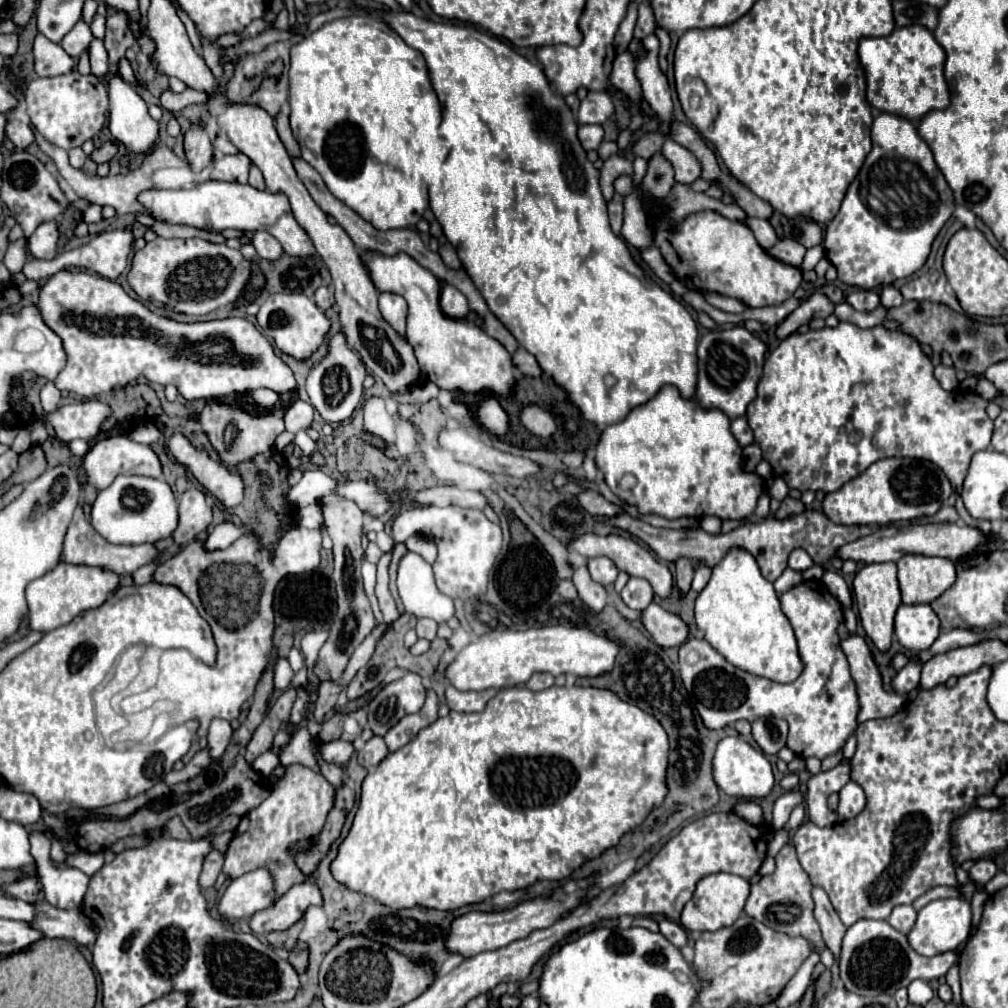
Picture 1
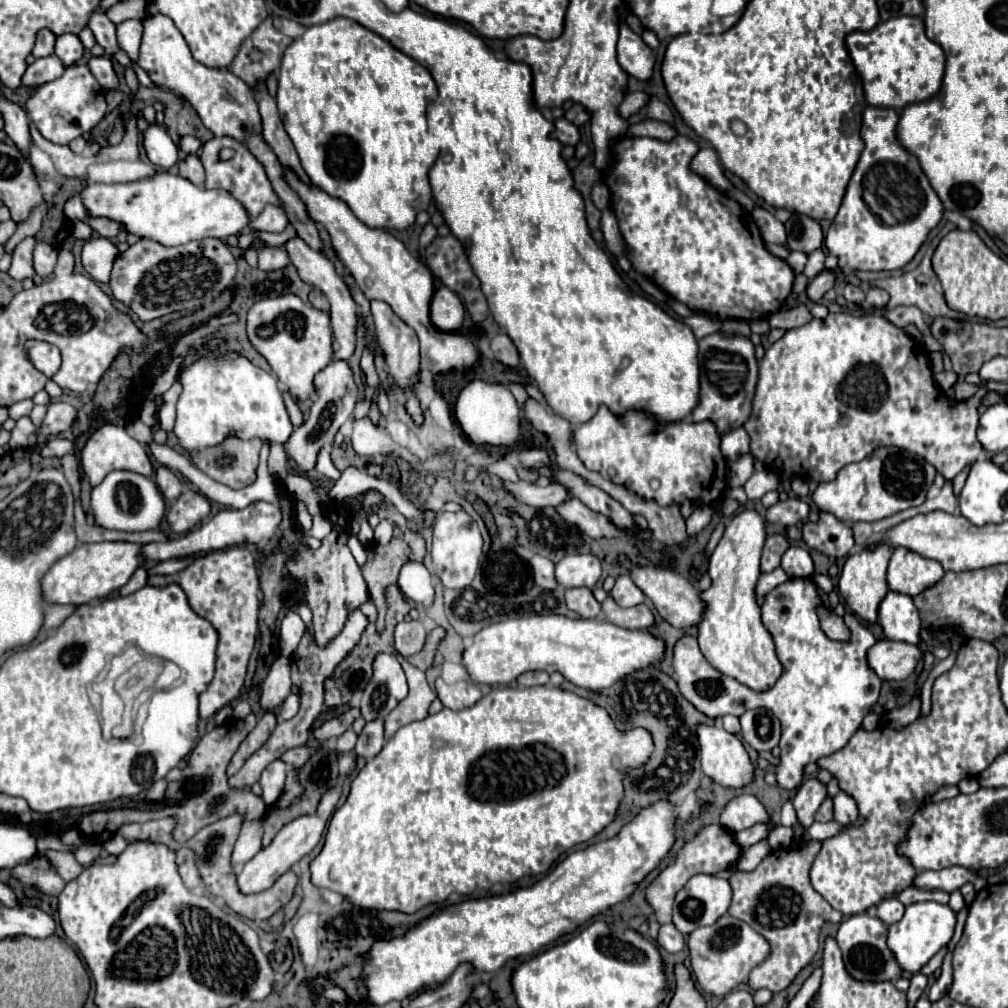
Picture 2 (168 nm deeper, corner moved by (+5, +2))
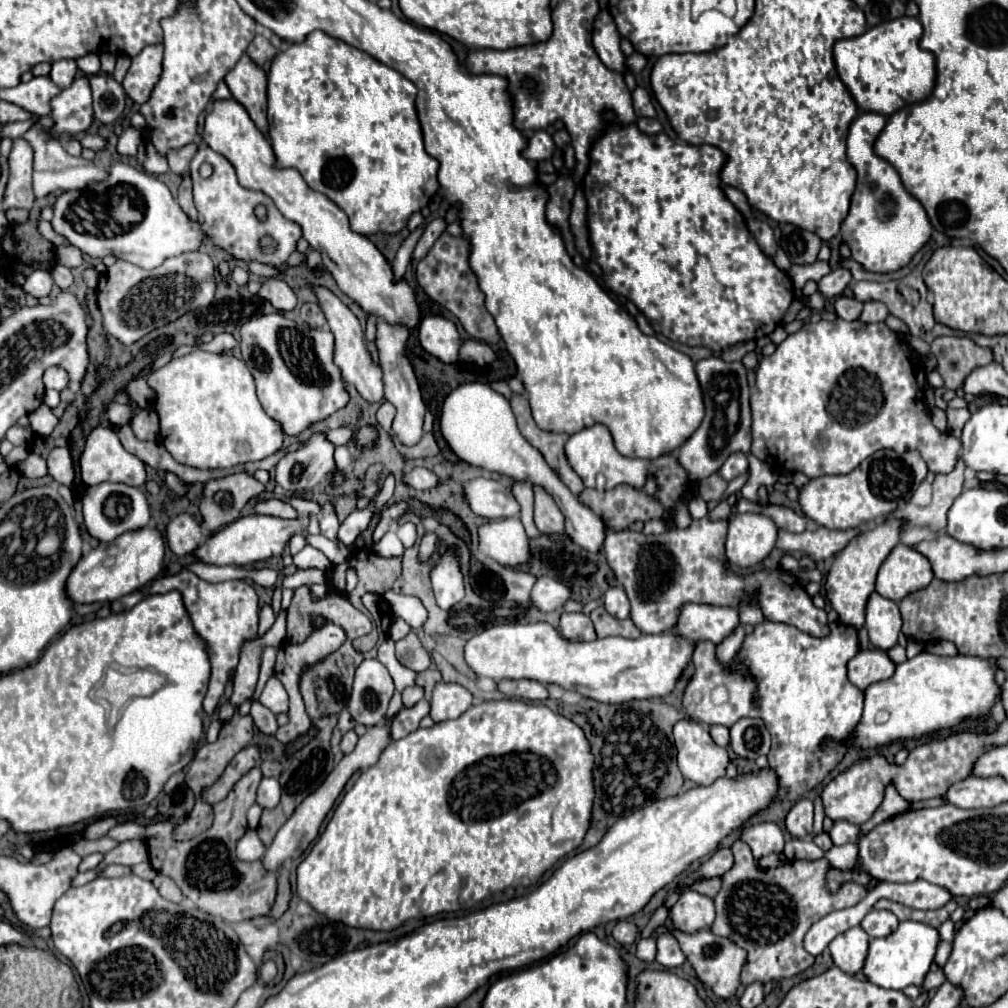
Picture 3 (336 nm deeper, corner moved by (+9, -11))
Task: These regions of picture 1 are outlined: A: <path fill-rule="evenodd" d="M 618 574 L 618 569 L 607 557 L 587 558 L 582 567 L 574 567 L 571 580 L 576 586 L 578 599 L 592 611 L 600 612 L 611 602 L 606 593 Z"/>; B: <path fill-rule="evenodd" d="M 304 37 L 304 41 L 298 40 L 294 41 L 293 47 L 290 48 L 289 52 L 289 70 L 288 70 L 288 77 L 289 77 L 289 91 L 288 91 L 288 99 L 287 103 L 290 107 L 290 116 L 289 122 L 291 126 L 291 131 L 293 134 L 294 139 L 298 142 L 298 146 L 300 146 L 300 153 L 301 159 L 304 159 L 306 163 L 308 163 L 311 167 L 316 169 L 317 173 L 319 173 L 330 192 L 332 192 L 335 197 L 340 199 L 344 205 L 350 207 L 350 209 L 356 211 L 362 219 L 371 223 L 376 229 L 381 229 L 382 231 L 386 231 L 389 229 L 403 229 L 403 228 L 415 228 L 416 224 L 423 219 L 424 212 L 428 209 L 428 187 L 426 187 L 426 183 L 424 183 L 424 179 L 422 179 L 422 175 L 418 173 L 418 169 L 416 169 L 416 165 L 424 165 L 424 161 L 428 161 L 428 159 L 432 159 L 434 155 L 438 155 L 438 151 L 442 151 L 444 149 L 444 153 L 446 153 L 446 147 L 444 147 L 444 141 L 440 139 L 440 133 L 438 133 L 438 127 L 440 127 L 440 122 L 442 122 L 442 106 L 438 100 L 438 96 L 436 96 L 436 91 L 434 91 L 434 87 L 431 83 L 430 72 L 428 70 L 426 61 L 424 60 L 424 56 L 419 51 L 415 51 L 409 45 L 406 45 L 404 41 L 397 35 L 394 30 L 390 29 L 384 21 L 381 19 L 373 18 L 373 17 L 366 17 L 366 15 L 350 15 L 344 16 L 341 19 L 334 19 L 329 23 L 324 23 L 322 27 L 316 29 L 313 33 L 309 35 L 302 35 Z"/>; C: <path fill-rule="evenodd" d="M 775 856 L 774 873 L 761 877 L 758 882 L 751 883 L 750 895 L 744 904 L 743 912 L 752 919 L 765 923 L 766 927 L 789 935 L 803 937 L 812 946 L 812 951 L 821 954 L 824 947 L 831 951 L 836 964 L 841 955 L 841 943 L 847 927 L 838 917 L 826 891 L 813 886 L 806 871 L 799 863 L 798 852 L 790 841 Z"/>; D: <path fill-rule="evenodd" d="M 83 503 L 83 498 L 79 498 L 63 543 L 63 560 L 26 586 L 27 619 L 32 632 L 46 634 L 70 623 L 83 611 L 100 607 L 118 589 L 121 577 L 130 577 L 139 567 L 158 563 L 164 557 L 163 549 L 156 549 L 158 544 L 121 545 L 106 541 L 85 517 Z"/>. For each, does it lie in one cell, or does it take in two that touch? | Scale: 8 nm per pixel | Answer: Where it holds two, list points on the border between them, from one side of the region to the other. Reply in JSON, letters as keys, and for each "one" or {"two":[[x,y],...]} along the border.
{"A":{"two":[[585,561],[589,576],[607,589]]},"B":"one","C":{"two":[[813,886],[811,888],[814,904],[813,917],[826,946]]},"D":{"two":[[62,560],[75,564],[103,566],[121,576]]}}

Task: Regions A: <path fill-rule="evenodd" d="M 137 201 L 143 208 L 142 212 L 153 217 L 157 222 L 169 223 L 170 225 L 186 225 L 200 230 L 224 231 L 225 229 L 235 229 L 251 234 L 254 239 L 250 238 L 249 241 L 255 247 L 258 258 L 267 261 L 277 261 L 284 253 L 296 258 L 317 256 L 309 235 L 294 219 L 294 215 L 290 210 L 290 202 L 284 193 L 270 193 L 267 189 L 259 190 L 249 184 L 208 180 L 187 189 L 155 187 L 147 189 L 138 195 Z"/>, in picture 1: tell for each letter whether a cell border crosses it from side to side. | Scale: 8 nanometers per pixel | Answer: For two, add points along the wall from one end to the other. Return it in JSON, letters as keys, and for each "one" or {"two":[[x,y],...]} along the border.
{"A":{"two":[[250,233],[256,230],[267,230],[285,252]]}}

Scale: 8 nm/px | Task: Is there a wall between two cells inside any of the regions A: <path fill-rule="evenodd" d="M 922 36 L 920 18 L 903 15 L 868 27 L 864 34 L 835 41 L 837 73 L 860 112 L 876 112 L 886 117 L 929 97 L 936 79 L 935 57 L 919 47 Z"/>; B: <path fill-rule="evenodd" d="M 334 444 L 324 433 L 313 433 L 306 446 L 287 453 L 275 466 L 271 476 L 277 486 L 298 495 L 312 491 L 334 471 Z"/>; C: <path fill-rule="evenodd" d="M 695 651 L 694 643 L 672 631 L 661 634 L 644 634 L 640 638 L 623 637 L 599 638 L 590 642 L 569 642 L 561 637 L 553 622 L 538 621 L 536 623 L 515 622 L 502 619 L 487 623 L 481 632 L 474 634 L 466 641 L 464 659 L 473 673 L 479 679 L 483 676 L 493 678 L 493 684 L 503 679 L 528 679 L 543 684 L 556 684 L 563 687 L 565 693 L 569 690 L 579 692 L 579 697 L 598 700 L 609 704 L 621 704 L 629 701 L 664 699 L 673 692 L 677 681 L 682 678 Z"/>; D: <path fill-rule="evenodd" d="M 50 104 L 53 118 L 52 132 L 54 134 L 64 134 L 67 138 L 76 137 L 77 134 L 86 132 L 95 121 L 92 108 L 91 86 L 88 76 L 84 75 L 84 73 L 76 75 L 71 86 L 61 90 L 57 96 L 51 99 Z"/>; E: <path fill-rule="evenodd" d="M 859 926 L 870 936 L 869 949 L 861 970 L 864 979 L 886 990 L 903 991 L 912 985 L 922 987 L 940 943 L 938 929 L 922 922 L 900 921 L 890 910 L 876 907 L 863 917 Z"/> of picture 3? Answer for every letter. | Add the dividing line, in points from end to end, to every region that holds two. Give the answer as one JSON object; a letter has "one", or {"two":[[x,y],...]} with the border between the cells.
{"A":"one","B":"one","C":"one","D":"one","E":{"two":[[900,921],[897,927],[887,935],[870,938]]}}

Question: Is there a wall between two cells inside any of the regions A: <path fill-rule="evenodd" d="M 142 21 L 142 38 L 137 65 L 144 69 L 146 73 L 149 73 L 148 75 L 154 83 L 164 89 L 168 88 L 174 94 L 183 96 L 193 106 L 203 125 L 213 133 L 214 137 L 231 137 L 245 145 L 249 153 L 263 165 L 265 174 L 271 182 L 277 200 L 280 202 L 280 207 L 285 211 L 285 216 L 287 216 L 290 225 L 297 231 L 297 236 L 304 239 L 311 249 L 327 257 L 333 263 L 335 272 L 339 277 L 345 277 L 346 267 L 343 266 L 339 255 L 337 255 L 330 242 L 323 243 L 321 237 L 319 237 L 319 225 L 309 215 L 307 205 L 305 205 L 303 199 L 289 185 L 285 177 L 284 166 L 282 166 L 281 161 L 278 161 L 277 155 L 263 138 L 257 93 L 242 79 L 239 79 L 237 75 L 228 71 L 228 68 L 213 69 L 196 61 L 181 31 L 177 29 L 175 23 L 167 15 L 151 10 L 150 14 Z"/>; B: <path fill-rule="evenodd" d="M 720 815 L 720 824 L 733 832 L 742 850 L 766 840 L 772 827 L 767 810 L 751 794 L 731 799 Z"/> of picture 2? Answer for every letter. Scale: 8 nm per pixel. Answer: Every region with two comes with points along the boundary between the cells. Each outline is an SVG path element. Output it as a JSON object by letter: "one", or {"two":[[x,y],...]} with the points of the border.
{"A":"one","B":{"two":[[770,821],[762,820],[756,822],[751,826],[738,830],[734,834]]}}

